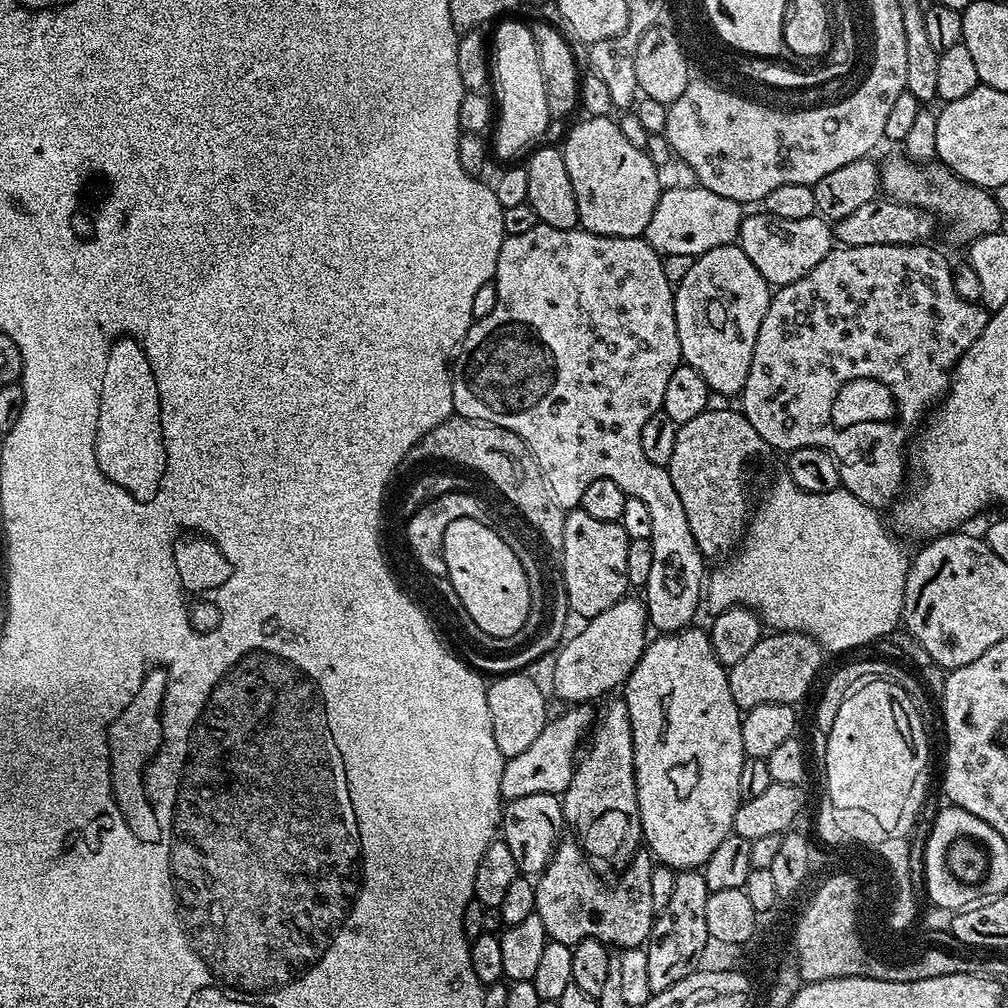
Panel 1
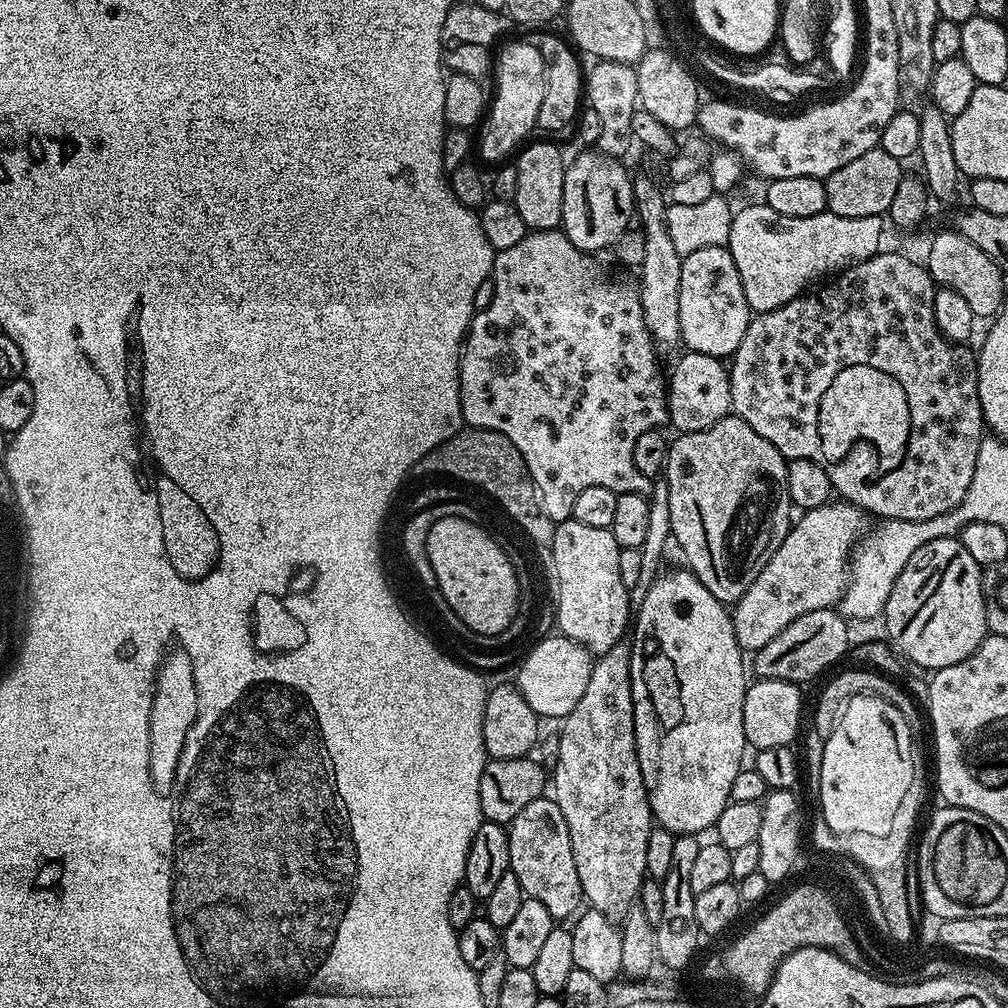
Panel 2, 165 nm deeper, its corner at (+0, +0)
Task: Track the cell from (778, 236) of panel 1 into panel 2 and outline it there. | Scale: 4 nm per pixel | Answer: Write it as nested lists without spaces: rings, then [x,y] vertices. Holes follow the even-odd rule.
[[[768,204],[752,206],[733,216],[730,238],[726,247],[734,258],[734,266],[738,266],[738,278],[742,278],[742,290],[746,294],[749,309],[756,314],[778,310],[778,306],[786,306],[786,302],[801,295],[809,286],[833,274],[843,272],[851,264],[861,264],[863,260],[870,259],[881,251],[880,239],[884,236],[883,223],[885,224],[885,221],[878,216],[842,218],[827,210],[814,214],[813,217],[787,217],[776,213]]]

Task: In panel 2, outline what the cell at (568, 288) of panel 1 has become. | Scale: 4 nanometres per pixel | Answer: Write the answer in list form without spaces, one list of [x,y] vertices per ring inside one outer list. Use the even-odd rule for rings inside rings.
[[[529,231],[516,246],[497,251],[492,258],[491,278],[494,282],[494,298],[490,306],[476,312],[468,326],[468,334],[460,354],[460,405],[464,422],[470,428],[485,428],[502,434],[522,454],[524,465],[528,468],[528,479],[540,497],[540,510],[553,522],[572,519],[572,507],[578,494],[590,486],[606,486],[606,490],[617,494],[639,492],[648,494],[653,481],[638,466],[634,466],[634,442],[646,430],[660,428],[668,424],[666,407],[666,380],[660,377],[660,364],[656,361],[658,349],[646,328],[643,318],[640,290],[635,283],[611,284],[604,277],[604,268],[595,255],[576,248],[574,242],[563,231]]]

